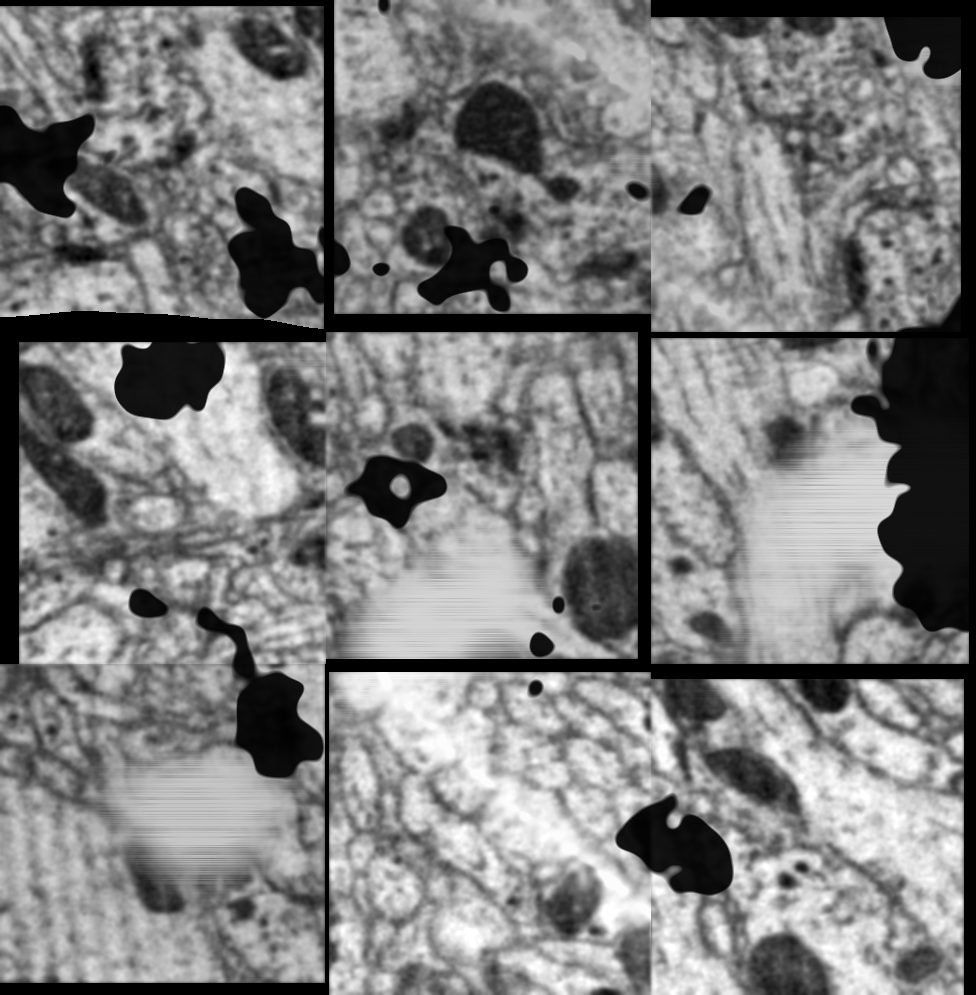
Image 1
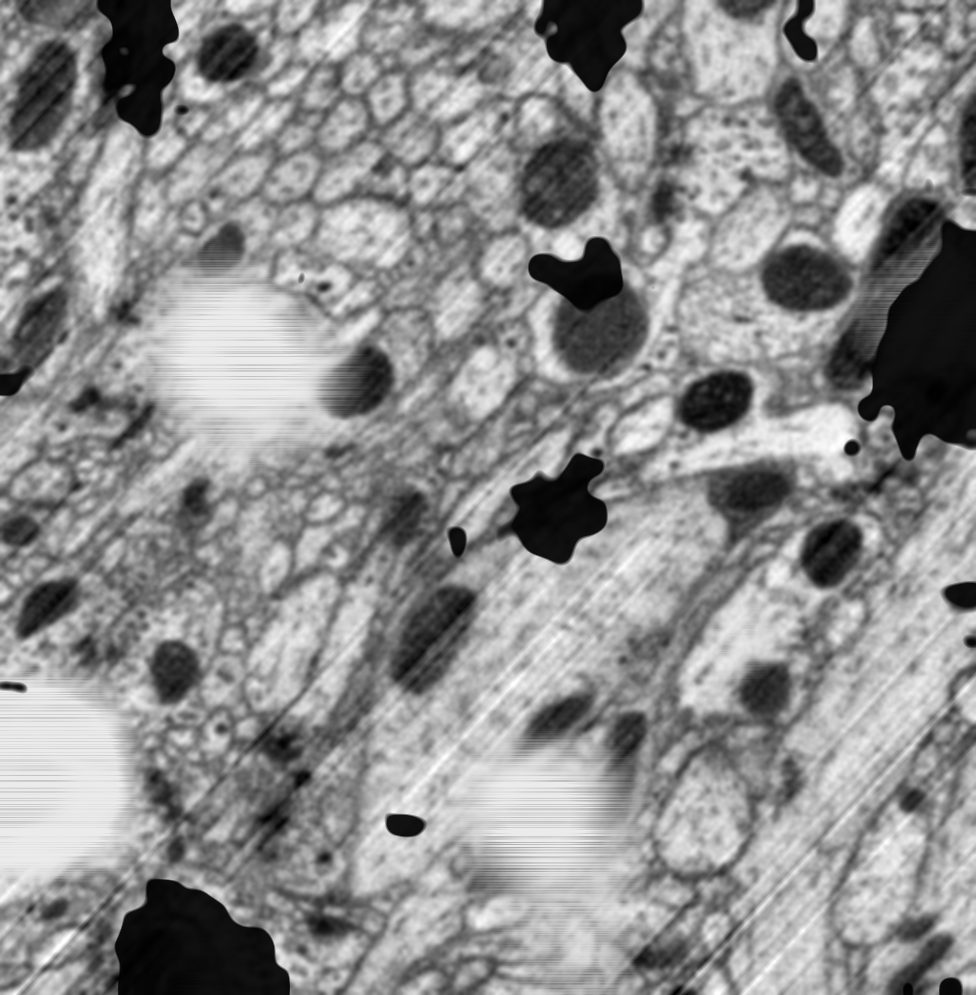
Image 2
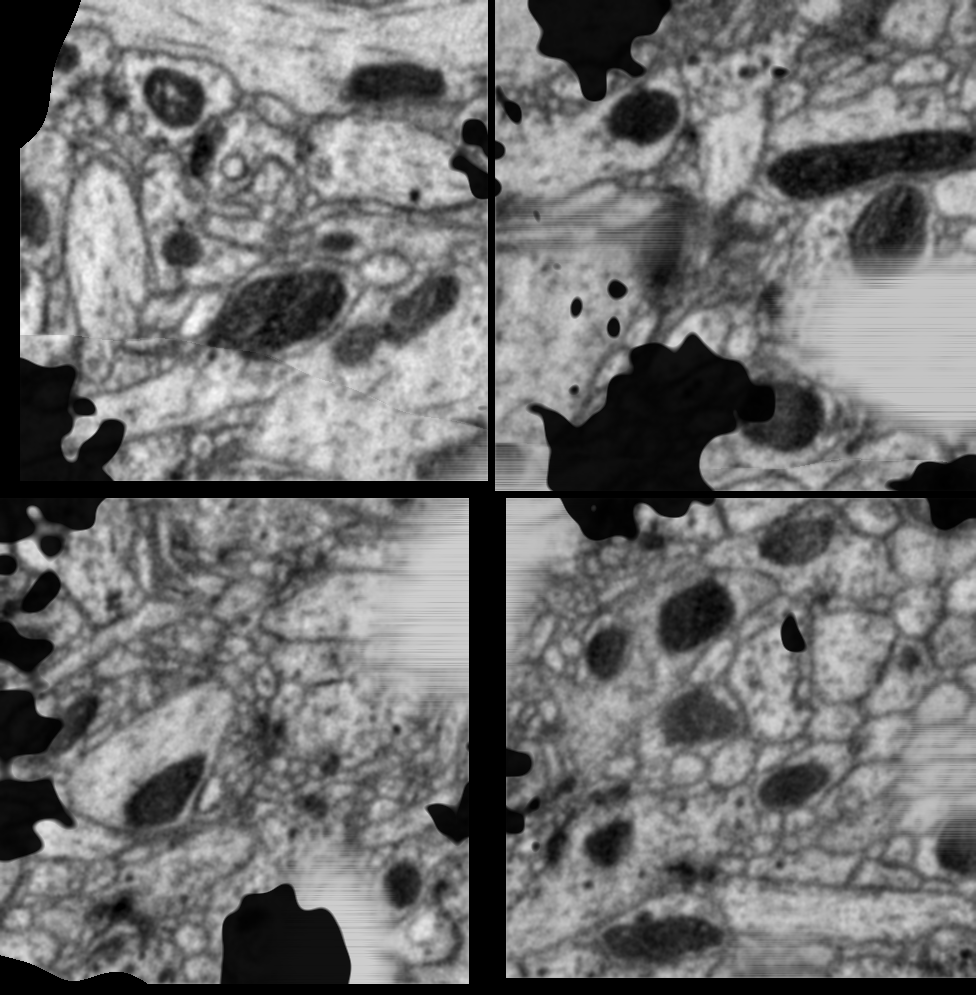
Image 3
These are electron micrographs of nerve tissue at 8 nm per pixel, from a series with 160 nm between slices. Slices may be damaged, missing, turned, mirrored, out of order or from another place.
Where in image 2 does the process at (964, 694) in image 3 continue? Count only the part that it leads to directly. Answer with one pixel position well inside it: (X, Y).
(344, 126)

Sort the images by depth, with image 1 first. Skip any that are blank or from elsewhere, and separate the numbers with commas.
1, 2, 3

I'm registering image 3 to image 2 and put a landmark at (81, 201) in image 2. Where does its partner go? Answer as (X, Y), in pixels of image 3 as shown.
(769, 938)

